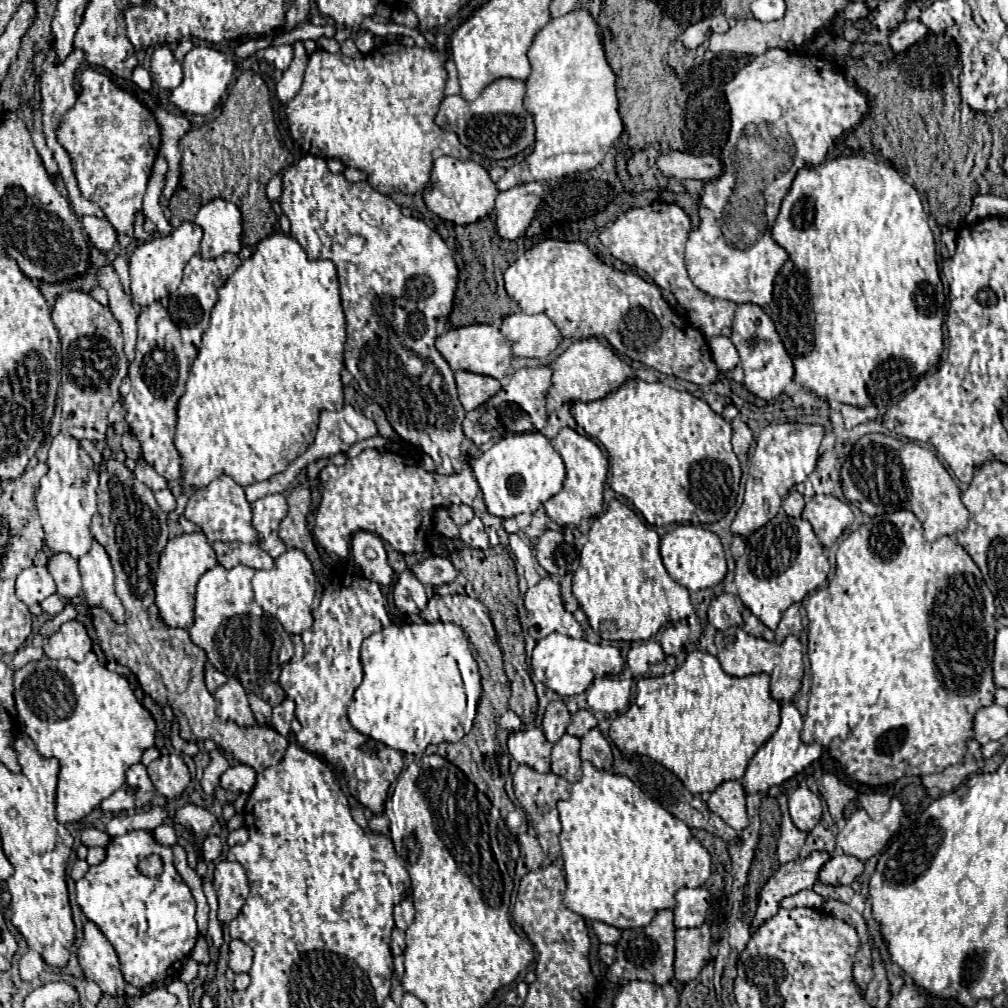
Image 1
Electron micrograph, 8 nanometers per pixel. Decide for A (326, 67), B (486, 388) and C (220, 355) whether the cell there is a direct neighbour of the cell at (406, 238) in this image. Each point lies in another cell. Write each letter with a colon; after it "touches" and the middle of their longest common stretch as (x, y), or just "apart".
A: touches (375, 189)
B: touches (457, 393)
C: touches (338, 289)

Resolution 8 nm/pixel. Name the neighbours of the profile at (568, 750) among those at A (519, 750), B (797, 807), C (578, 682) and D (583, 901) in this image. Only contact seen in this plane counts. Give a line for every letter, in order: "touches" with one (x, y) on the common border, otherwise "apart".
A: touches (550, 757)
B: apart
C: apart
D: touches (580, 774)

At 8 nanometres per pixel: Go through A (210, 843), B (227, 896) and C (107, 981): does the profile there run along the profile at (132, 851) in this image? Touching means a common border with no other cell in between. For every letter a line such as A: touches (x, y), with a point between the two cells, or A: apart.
A: apart
B: apart
C: touches (112, 945)

